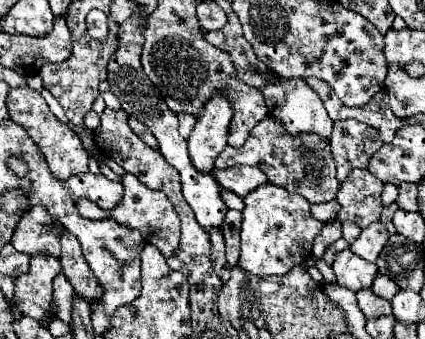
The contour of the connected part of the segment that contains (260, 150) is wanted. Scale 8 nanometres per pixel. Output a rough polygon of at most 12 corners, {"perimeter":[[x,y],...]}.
{"perimeter":[[269,115],[213,169],[259,167],[309,203],[335,199],[329,143]]}

